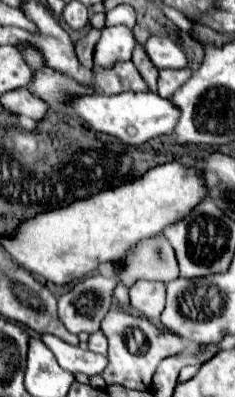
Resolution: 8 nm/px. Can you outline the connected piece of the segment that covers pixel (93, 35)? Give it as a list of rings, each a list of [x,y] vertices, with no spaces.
[[[92,28],[84,38],[80,38],[76,42],[76,54],[78,54],[78,60],[86,66],[86,68],[92,68],[92,52],[96,48],[96,40],[100,40],[100,30],[98,28]]]

